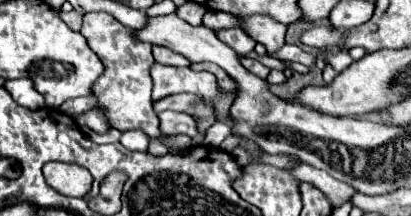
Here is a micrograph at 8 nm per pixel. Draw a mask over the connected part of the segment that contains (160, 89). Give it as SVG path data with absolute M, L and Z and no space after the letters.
M152 65L152 79L154 91L152 101L160 101L174 93L194 93L204 95L208 101L214 103L216 115L220 119L228 119L228 105L232 103L232 93L222 93L216 87L216 79L212 73L194 71L194 69L180 69L180 67L166 67L166 65Z

